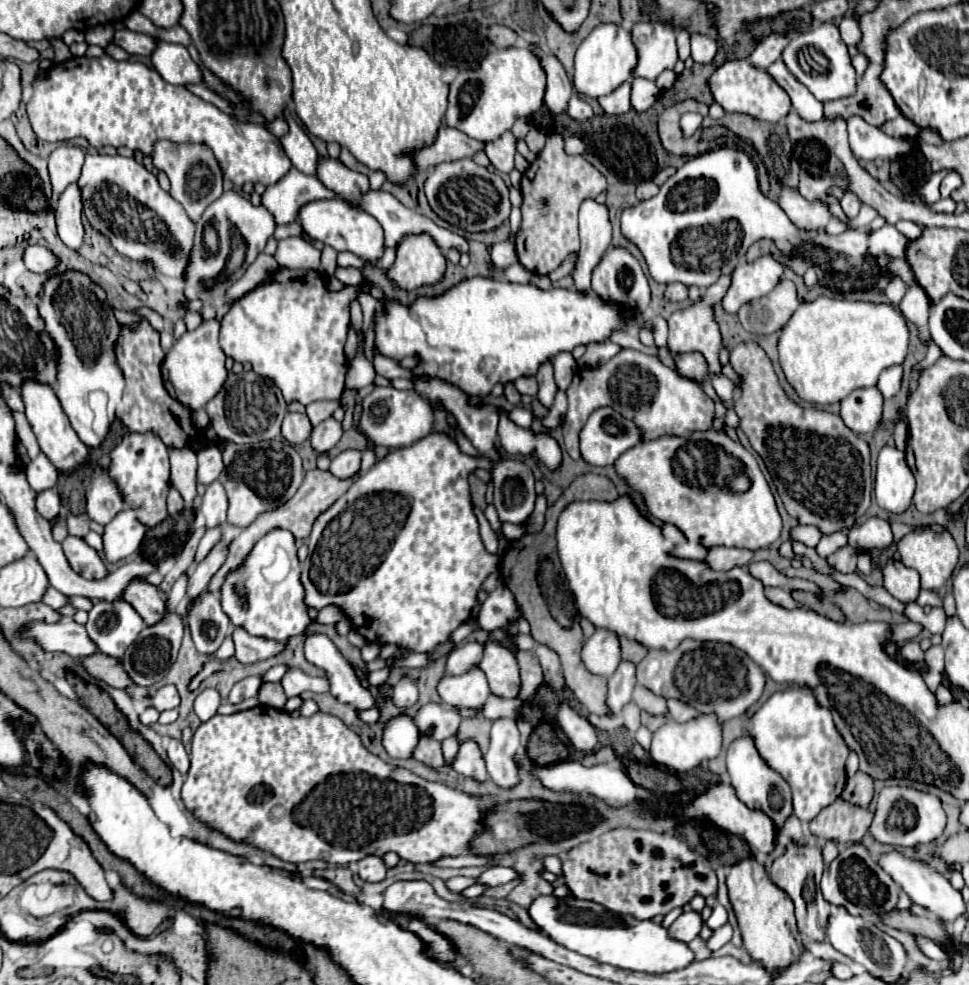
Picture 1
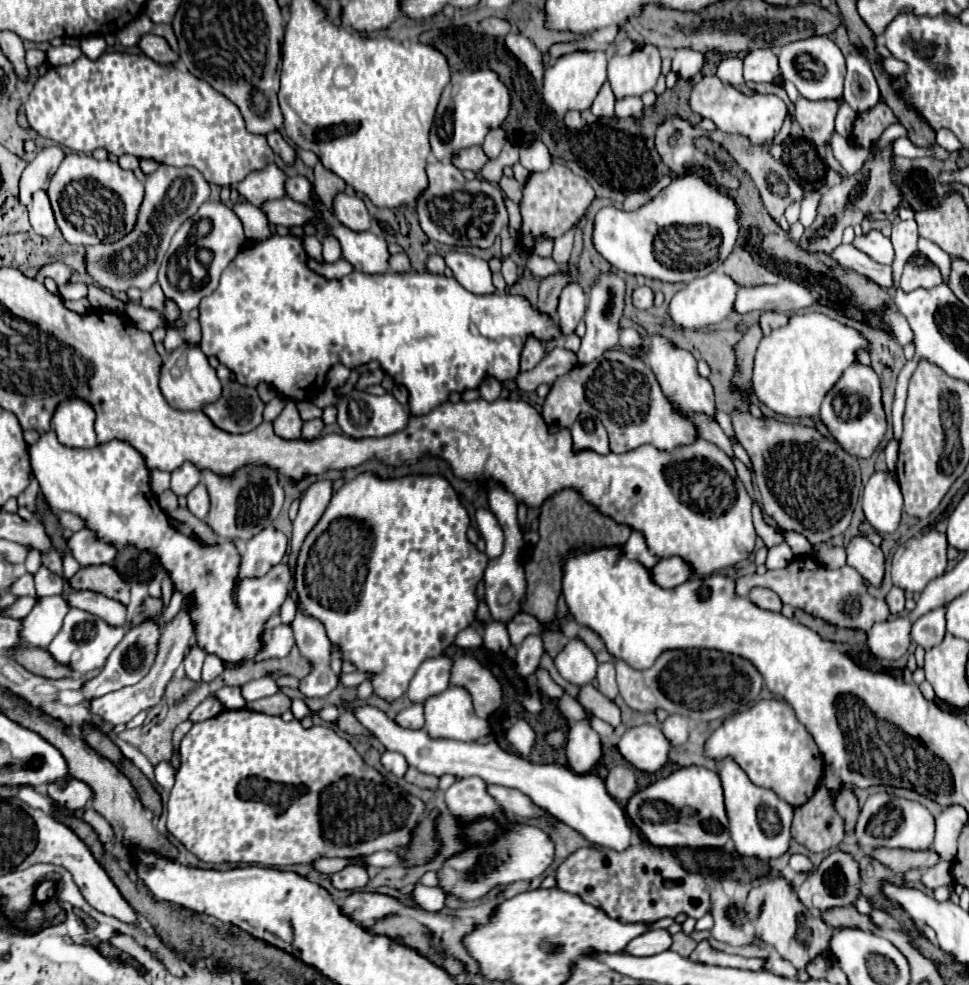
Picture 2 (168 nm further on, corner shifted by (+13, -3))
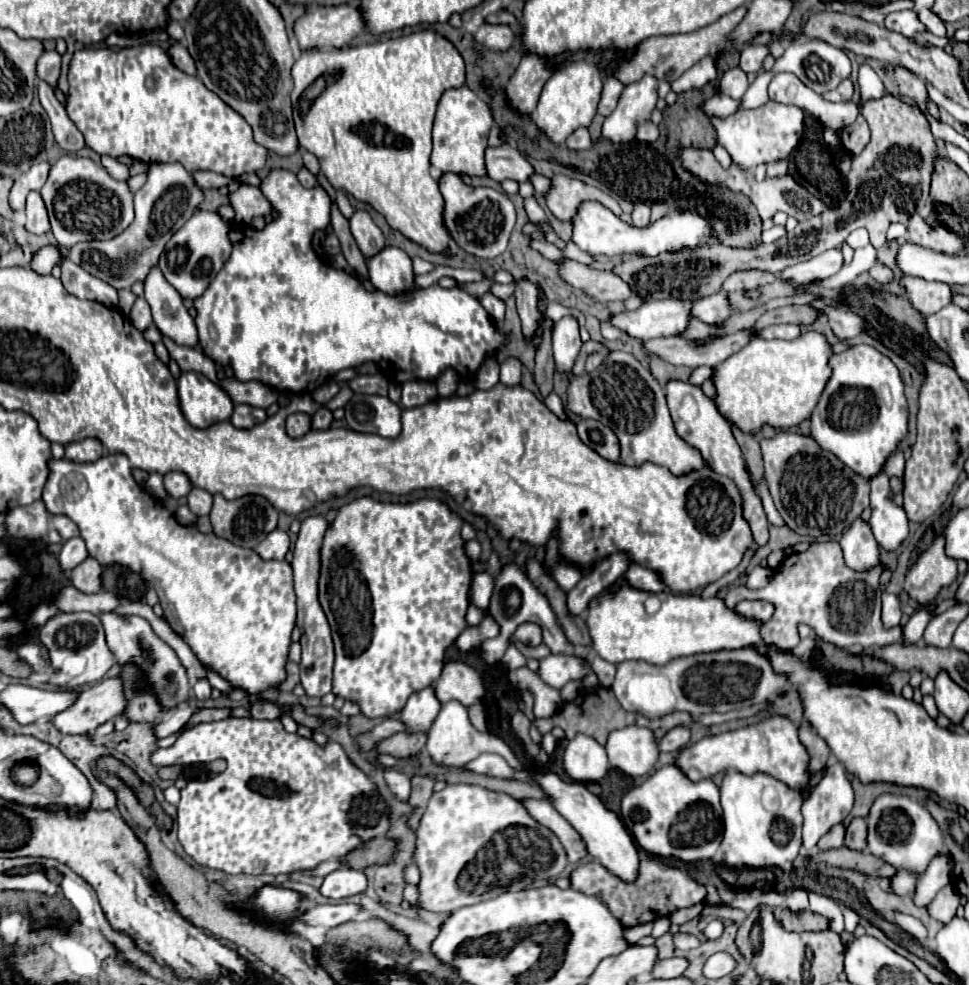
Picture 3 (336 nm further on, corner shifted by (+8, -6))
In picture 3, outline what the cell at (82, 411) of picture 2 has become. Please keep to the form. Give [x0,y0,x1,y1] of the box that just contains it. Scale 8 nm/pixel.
[65,439,103,463]

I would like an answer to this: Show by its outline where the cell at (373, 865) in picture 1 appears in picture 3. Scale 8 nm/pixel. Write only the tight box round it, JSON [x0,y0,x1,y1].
[319,867,367,899]

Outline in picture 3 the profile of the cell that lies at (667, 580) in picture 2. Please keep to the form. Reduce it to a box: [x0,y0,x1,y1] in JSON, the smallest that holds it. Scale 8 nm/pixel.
[621,565,665,593]

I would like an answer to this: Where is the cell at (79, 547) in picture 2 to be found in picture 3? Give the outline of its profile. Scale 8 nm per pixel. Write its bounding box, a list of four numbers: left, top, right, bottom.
[59,537,89,573]

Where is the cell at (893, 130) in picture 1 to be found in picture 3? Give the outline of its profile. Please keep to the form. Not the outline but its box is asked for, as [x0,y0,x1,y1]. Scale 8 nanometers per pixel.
[841,115,871,155]

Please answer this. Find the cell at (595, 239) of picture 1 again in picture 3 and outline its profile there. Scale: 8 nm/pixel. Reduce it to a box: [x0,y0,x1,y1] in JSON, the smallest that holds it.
[553,315,581,377]

